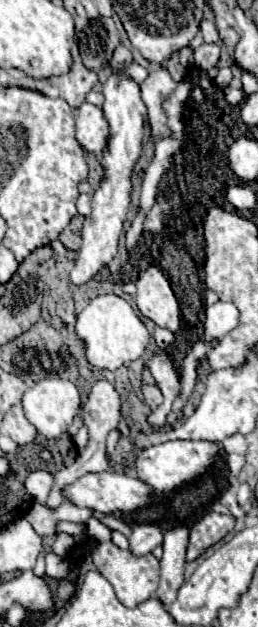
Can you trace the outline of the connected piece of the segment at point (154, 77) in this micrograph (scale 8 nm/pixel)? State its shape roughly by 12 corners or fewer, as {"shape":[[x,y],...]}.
{"shape":[[165,66],[139,84],[153,138],[167,134],[161,102],[175,90]]}

